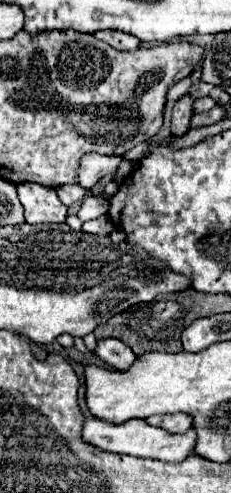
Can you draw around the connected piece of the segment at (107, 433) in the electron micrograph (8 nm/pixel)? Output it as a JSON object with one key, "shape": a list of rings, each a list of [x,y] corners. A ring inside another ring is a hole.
{"shape":[[[83,412],[83,414],[85,414],[85,422],[81,428],[81,438],[87,444],[91,444],[103,452],[157,458],[157,460],[165,460],[165,462],[181,462],[193,450],[193,440],[195,440],[193,430],[189,430],[185,436],[169,436],[169,432],[161,432],[159,428],[149,426],[145,420],[129,420],[121,426],[113,426],[113,424],[105,424],[105,422],[89,416],[89,412]]]}

